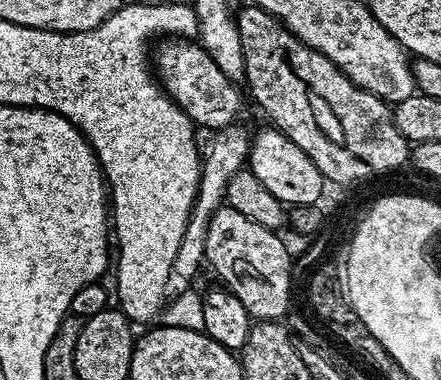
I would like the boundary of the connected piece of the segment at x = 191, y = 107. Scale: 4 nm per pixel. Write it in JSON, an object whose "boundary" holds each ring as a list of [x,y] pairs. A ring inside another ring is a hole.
{"boundary":[[[190,38],[163,40],[166,41],[158,48],[156,76],[165,88],[166,95],[190,115],[199,129],[217,130],[231,127],[237,121],[234,119],[242,112],[243,89],[235,81],[229,80],[224,70],[216,66],[216,62],[212,62],[212,58],[202,49],[201,43]]]}

